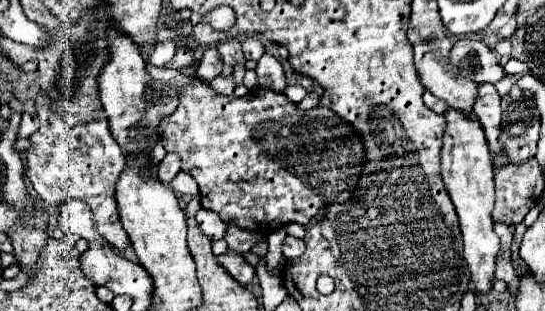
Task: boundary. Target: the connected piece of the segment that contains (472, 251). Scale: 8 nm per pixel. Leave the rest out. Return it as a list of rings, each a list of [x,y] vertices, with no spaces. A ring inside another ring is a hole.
[[[447,108],[447,114],[443,114],[443,118],[447,120],[447,128],[443,132],[443,148],[441,148],[441,174],[443,174],[445,190],[461,222],[461,234],[465,242],[463,256],[469,264],[475,290],[487,292],[493,282],[495,256],[499,252],[499,238],[493,232],[493,220],[491,220],[493,202],[495,202],[493,158],[479,120],[455,108]]]

